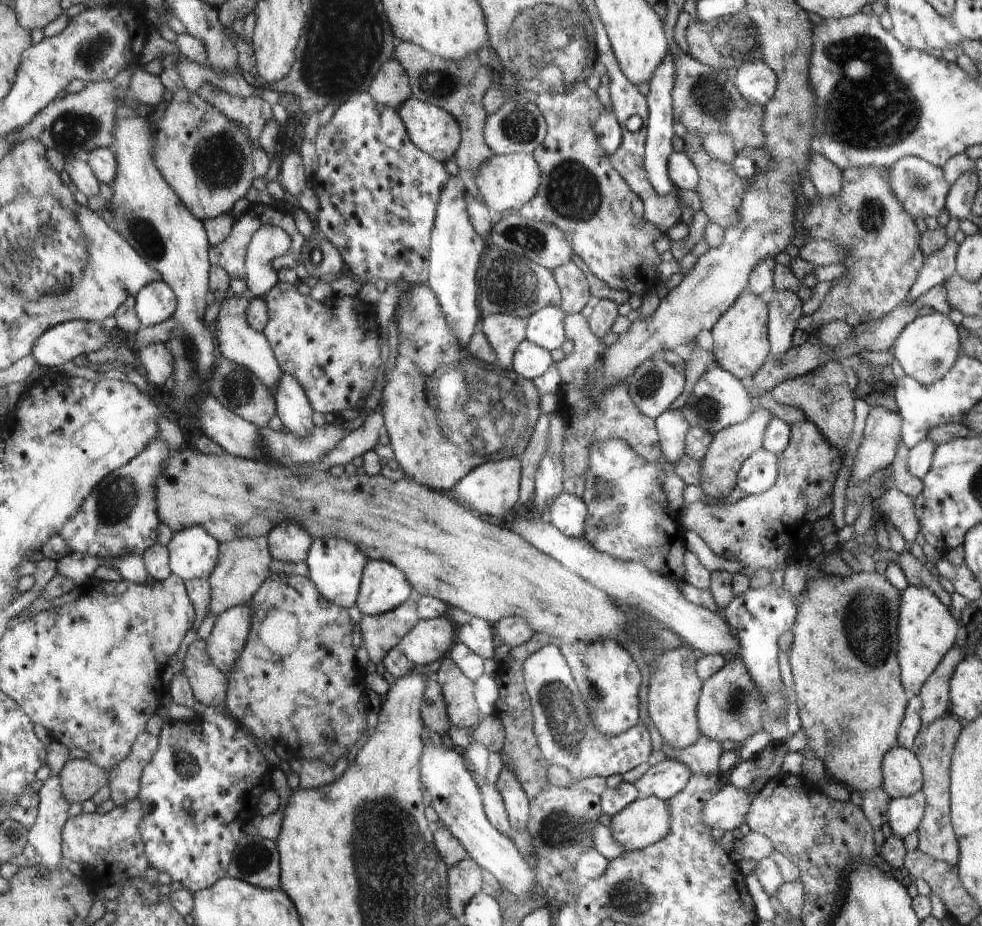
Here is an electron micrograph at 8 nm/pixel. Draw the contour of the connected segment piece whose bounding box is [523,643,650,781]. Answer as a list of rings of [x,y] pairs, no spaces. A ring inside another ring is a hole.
[[[550,643],[526,658],[523,678],[534,711],[535,734],[543,757],[550,765],[566,768],[575,781],[593,776],[622,775],[650,756],[650,736],[646,725],[636,724],[629,732],[606,736],[598,732],[588,706],[580,696],[574,672],[568,666],[558,644]]]

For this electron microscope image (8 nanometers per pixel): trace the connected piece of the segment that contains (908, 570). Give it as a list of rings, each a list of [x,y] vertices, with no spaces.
[[[908,548],[899,554],[896,562],[902,568],[910,586],[930,588],[944,606],[952,606],[951,594],[940,585],[938,578],[930,573],[929,565],[922,564]]]

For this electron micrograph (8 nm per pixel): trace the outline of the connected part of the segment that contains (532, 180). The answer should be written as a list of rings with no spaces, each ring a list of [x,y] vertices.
[[[517,153],[512,155],[494,155],[476,177],[482,201],[489,210],[496,212],[518,212],[528,200],[532,200],[542,184],[542,171],[533,154]]]

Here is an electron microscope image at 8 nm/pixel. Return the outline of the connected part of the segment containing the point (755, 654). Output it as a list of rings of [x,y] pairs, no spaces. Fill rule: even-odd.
[[[770,583],[764,588],[749,588],[745,593],[732,599],[732,602],[721,611],[725,621],[731,628],[732,634],[736,636],[740,644],[740,658],[748,672],[752,675],[754,682],[758,684],[764,702],[766,702],[766,716],[764,716],[764,730],[756,734],[738,747],[738,758],[740,761],[755,759],[762,754],[768,746],[779,745],[790,737],[785,721],[785,698],[784,684],[782,682],[779,664],[777,660],[779,648],[778,638],[780,634],[791,631],[795,626],[796,608],[792,606],[792,600],[787,590],[783,587],[776,588]]]

